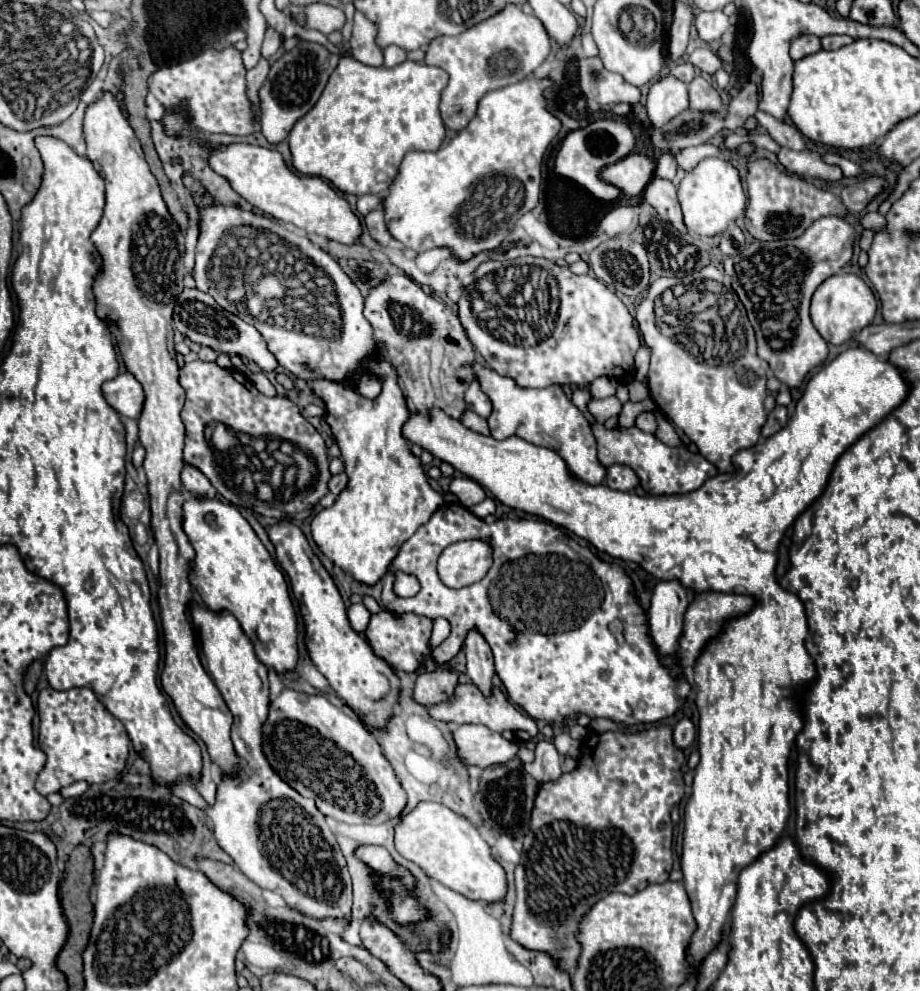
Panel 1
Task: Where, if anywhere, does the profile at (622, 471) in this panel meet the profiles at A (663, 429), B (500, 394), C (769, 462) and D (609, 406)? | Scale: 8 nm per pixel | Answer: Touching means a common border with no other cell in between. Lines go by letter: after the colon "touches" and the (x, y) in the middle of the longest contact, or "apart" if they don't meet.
A: apart
B: touches (605, 475)
C: touches (617, 490)
D: apart

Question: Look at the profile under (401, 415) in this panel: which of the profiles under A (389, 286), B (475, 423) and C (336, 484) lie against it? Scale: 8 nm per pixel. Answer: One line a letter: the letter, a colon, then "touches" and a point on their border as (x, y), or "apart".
A: touches (396, 373)
B: apart
C: touches (347, 482)

